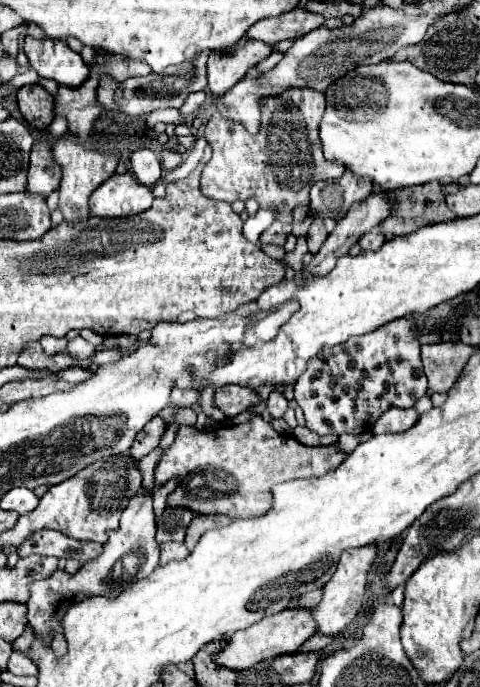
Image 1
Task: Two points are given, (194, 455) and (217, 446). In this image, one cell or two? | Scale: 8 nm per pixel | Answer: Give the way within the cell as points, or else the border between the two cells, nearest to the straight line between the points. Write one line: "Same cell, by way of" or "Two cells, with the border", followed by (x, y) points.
Same cell, by way of (206, 451)

